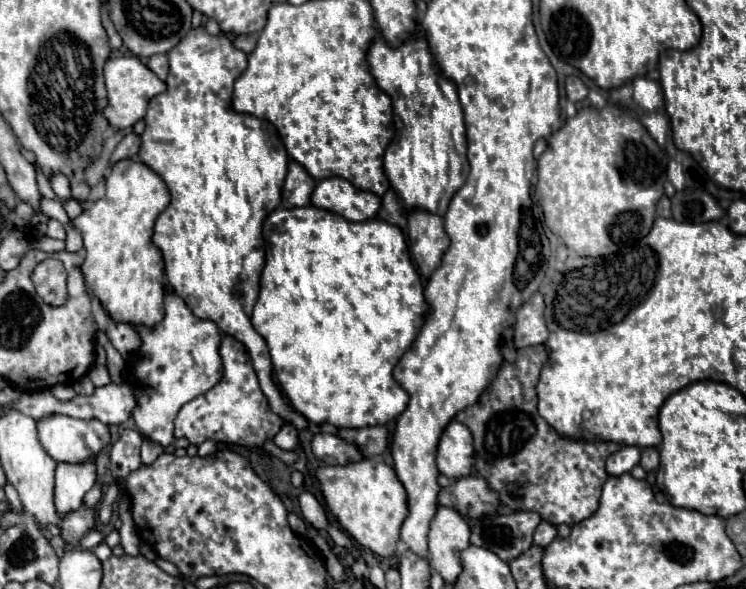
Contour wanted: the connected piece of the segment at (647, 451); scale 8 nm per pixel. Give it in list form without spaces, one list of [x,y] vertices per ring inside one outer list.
[[[655,446],[643,448],[643,450],[641,450],[641,462],[639,462],[639,464],[643,466],[645,472],[657,470],[657,468],[659,468],[659,450],[657,450]]]

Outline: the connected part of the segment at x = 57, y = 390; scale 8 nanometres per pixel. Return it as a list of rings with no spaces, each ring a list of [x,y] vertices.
[[[59,384],[59,386],[53,386],[51,388],[51,394],[55,398],[59,398],[61,402],[67,402],[67,400],[71,400],[75,396],[75,390],[69,384]]]

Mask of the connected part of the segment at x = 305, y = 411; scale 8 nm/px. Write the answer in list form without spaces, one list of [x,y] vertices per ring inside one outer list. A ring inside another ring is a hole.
[[[305,206],[305,208],[291,208],[291,210],[285,210],[285,208],[273,210],[263,224],[263,234],[265,234],[265,268],[261,274],[261,292],[253,308],[251,322],[255,330],[265,338],[265,342],[269,338],[269,354],[271,354],[273,370],[277,372],[283,394],[291,400],[293,408],[301,412],[313,424],[329,422],[337,428],[365,428],[365,426],[377,426],[377,424],[387,424],[395,420],[407,408],[409,398],[407,398],[407,392],[393,380],[393,368],[395,368],[395,362],[399,362],[403,352],[411,346],[411,342],[419,334],[419,326],[423,324],[423,318],[429,310],[427,298],[423,294],[421,276],[417,274],[411,262],[409,248],[407,248],[401,228],[377,218],[365,220],[365,222],[349,222],[335,212],[319,210],[315,206]]]

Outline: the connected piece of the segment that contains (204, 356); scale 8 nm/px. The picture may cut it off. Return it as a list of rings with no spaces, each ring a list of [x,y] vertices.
[[[177,294],[165,296],[165,318],[157,326],[147,328],[139,324],[133,328],[141,338],[141,348],[137,350],[137,358],[141,362],[135,362],[135,372],[131,376],[137,402],[133,410],[133,420],[137,424],[137,430],[147,440],[151,440],[153,444],[169,446],[175,442],[173,420],[181,406],[201,396],[221,380],[221,332],[211,320],[203,322],[195,318],[189,306]]]

